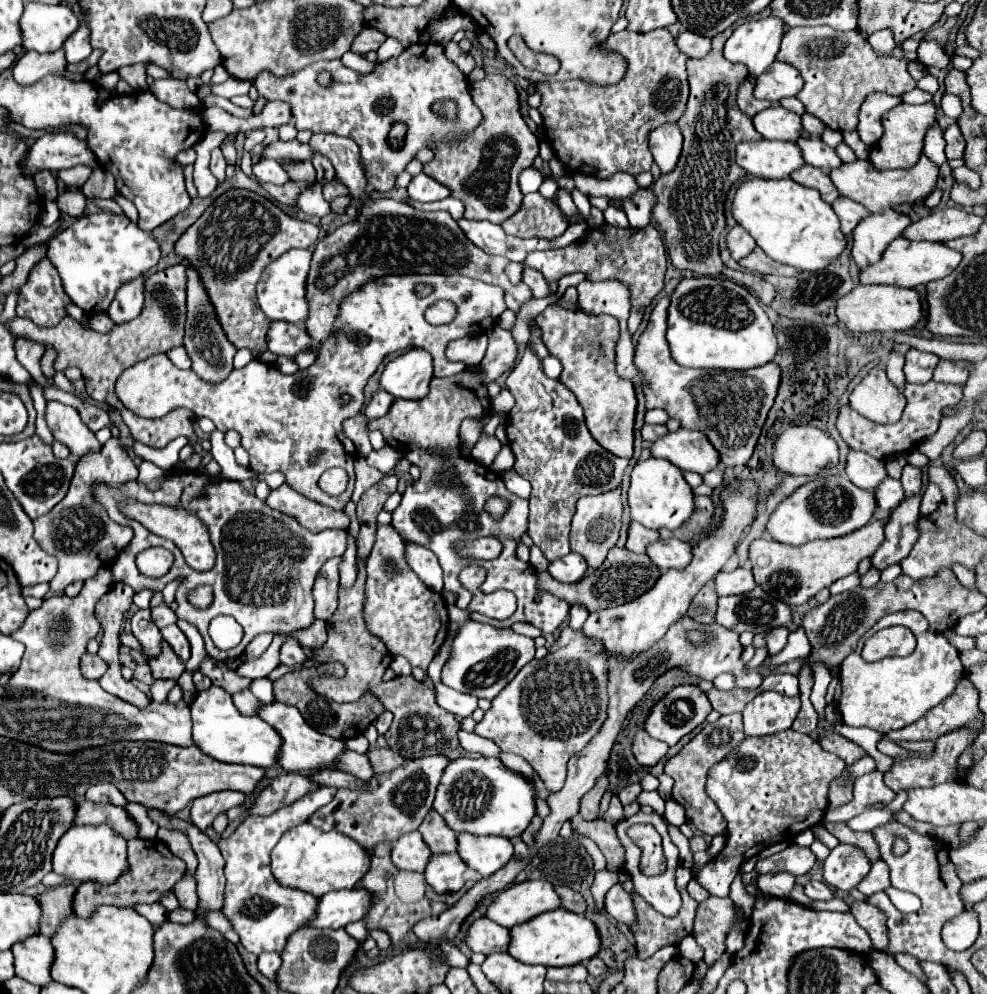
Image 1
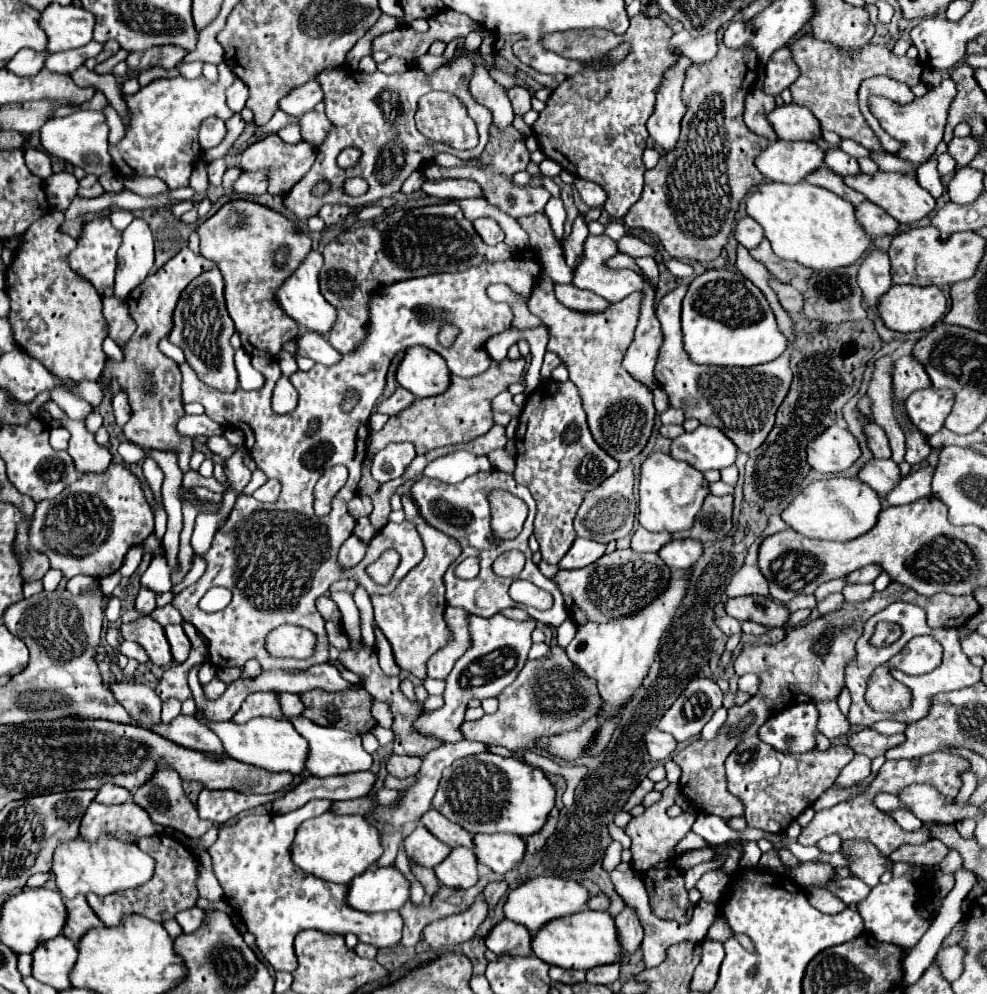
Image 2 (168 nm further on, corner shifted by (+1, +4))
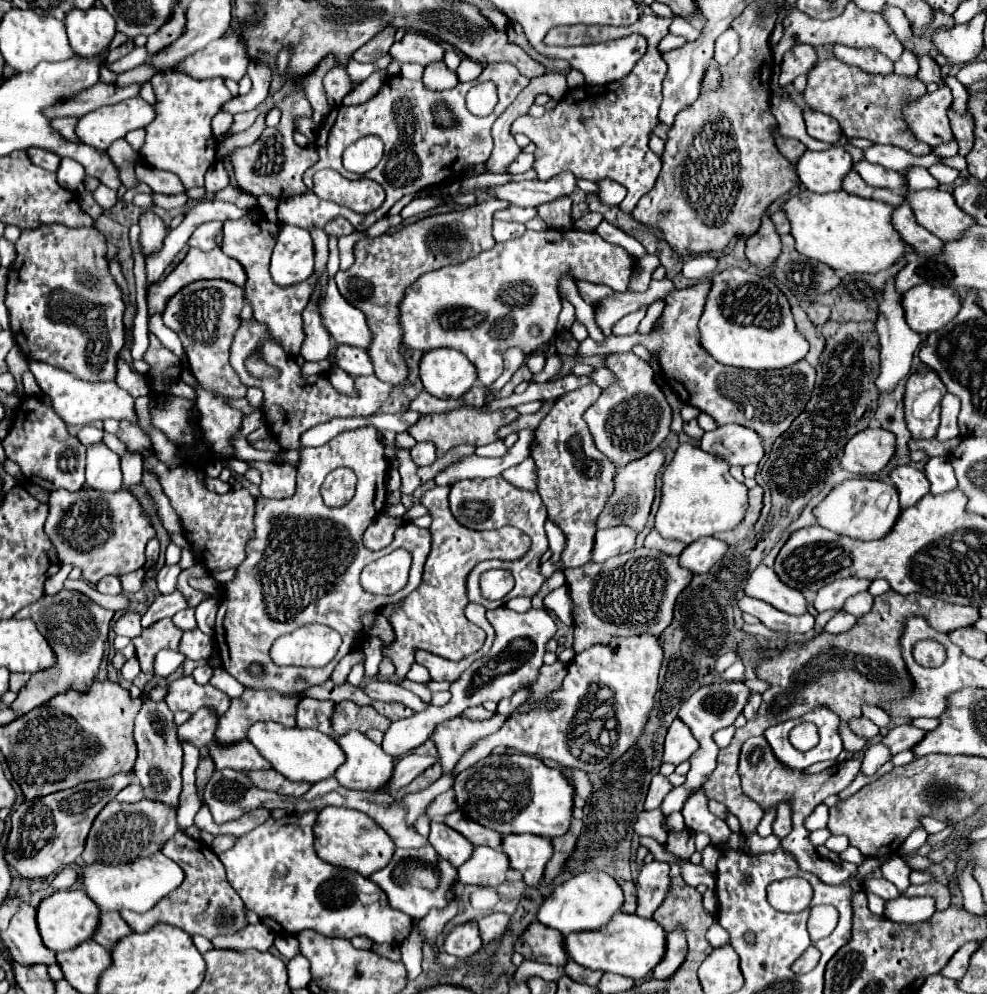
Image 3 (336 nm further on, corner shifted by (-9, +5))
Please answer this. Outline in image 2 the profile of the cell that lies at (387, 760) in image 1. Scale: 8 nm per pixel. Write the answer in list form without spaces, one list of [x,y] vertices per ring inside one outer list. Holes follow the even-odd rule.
[[[391,754],[387,760],[387,770],[391,776],[395,778],[409,778],[415,776],[421,768],[421,758],[413,758],[413,756],[397,756]]]

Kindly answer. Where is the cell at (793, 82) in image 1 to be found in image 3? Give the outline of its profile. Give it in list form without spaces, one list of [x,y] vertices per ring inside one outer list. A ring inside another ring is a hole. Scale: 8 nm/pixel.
[[[795,45],[783,55],[781,63],[781,75],[779,75],[779,85],[787,87],[791,85],[799,75],[805,75],[813,65],[817,63],[817,55],[813,47],[807,45]]]

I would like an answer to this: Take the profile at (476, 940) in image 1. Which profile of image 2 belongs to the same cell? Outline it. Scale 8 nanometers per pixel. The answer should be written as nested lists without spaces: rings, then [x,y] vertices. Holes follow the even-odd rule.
[[[511,920],[499,922],[489,932],[485,944],[495,954],[509,954],[509,956],[529,956],[529,954],[533,954],[531,932],[525,926],[515,924]]]

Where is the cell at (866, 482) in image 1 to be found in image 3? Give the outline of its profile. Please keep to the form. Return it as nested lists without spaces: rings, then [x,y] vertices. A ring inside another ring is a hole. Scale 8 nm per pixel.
[[[897,465],[889,473],[889,479],[899,493],[899,503],[903,509],[915,505],[927,493],[929,487],[923,471],[915,469],[913,465]]]

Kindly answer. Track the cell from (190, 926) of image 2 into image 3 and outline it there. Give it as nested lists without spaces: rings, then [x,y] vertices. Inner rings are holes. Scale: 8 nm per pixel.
[[[257,923],[257,925],[247,925],[245,929],[233,933],[233,935],[217,935],[211,939],[213,947],[219,949],[219,947],[235,947],[237,951],[243,951],[243,949],[259,949],[259,951],[267,951],[271,947],[275,939],[275,933],[263,925],[263,923]]]

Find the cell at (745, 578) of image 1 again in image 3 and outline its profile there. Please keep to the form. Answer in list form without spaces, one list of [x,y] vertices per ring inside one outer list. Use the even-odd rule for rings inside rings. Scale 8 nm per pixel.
[[[759,565],[747,579],[745,595],[771,603],[779,611],[789,615],[803,615],[807,609],[807,601],[801,591],[795,591],[779,581],[775,571],[767,565]]]

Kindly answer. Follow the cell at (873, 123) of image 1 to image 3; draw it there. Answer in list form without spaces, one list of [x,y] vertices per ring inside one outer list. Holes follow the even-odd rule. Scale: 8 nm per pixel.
[[[939,87],[935,93],[925,93],[915,101],[909,101],[901,109],[901,115],[907,121],[907,129],[915,135],[915,139],[927,143],[929,147],[953,139],[947,119],[947,107],[953,101],[951,89]]]

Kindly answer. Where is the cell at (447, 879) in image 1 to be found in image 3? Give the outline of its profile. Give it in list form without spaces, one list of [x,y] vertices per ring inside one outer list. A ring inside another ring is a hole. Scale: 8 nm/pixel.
[[[475,847],[473,855],[457,869],[459,883],[495,887],[505,881],[505,871],[509,869],[507,857],[491,847]]]

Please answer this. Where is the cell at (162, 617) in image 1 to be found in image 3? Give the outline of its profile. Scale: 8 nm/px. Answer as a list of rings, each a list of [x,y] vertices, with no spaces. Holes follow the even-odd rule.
[[[183,609],[179,611],[175,617],[173,617],[173,623],[183,629],[183,631],[189,631],[189,629],[195,629],[197,623],[195,623],[195,615],[193,615],[193,609]]]

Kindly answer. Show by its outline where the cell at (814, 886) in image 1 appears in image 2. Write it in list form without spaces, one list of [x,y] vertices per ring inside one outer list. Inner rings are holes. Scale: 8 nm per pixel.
[[[849,876],[845,880],[833,880],[827,890],[839,896],[845,904],[859,904],[871,892],[871,886],[867,886],[863,880],[857,880],[857,876]]]

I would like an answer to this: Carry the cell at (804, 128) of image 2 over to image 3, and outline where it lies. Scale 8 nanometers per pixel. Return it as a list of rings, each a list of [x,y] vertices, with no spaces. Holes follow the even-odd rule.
[[[807,109],[803,111],[803,121],[807,127],[807,133],[817,139],[817,141],[825,141],[825,143],[837,143],[841,139],[841,129],[839,123],[835,119],[831,119],[825,113]]]

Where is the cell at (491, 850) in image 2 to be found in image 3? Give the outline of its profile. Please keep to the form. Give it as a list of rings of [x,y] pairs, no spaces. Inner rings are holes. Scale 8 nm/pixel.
[[[508,834],[503,837],[501,849],[507,855],[511,869],[521,871],[525,883],[537,887],[545,863],[553,855],[551,841],[533,834]]]

